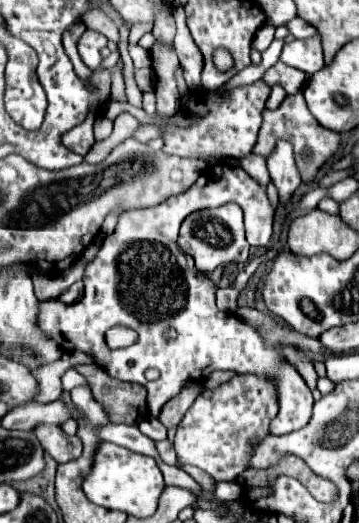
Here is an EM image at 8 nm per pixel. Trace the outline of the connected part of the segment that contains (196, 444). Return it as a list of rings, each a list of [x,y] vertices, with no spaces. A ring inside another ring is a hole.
[[[240,374],[214,390],[206,388],[178,424],[174,438],[178,466],[196,466],[208,472],[216,482],[236,480],[242,474],[246,460],[250,458],[250,440],[268,434],[268,424],[276,412],[278,402],[274,388],[256,376]]]

